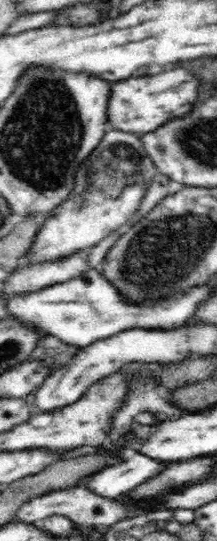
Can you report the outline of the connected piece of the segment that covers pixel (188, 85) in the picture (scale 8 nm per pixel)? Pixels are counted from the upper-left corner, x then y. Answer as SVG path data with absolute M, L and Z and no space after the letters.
M171 69L158 74L131 76L113 82L107 106L107 122L116 130L135 135L149 134L173 117L185 115L191 111L191 105L197 101L200 81L189 69Z

